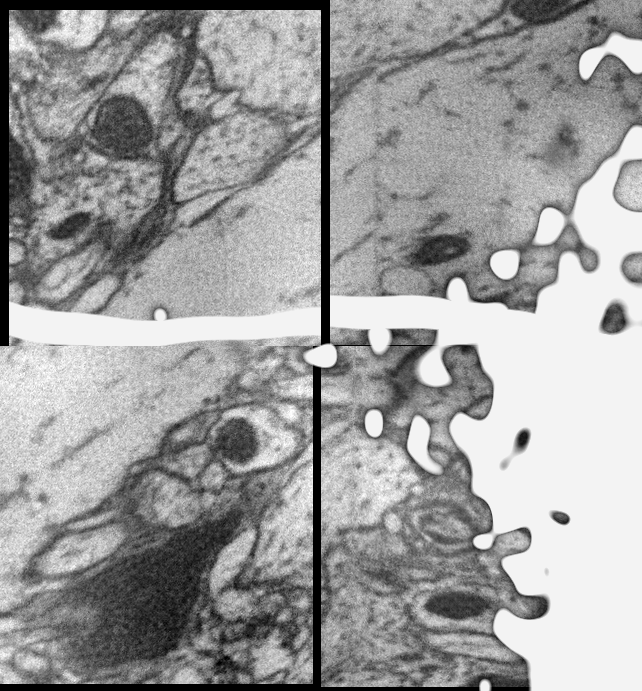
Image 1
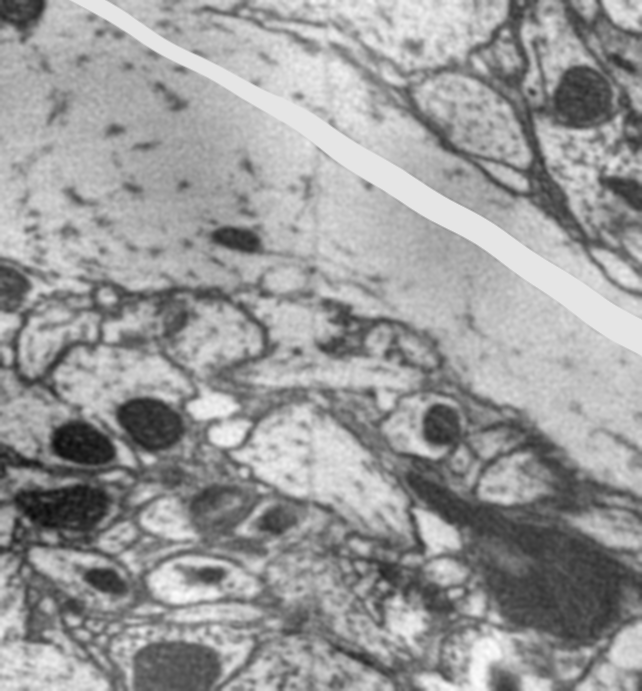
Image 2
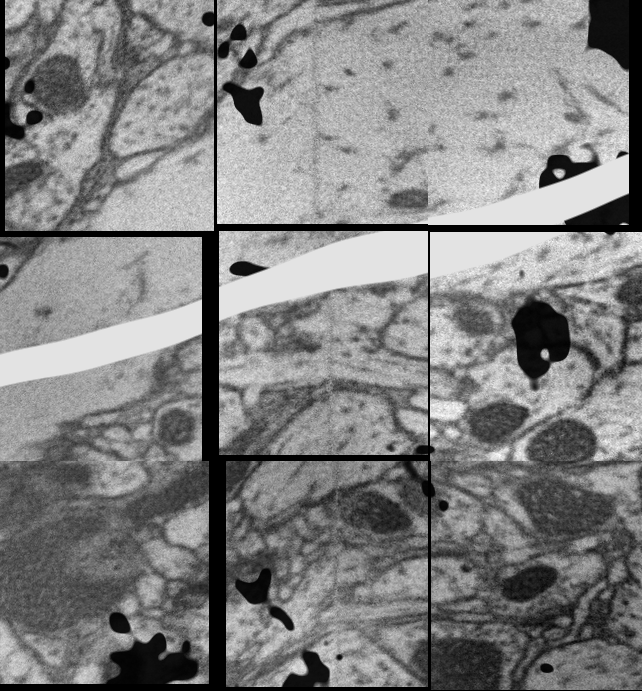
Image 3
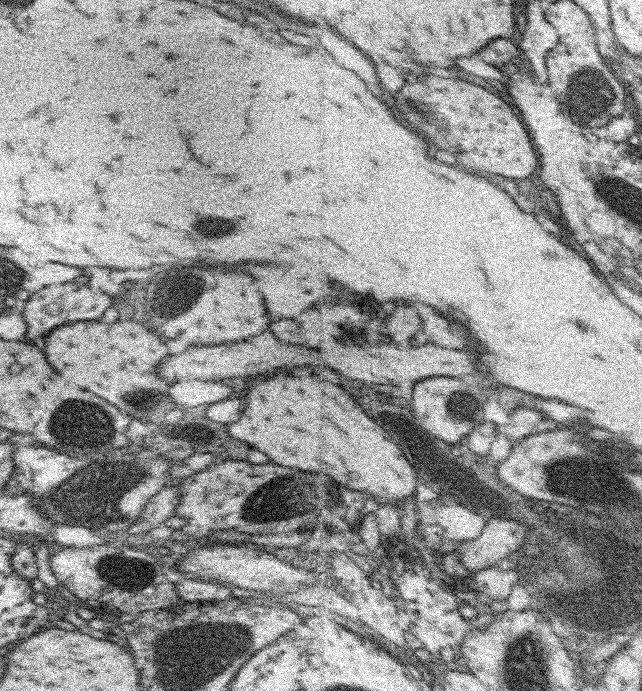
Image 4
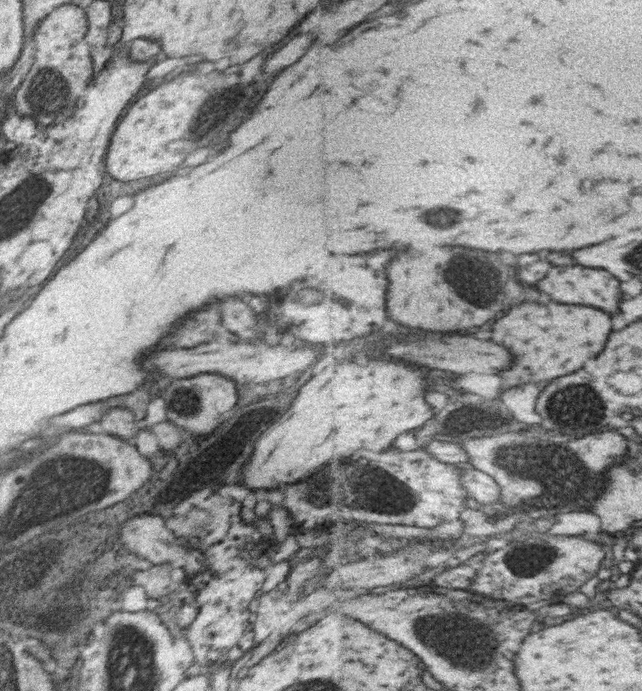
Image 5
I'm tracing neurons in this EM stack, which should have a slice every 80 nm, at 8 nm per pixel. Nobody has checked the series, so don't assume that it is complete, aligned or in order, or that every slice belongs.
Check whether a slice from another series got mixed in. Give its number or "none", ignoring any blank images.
none

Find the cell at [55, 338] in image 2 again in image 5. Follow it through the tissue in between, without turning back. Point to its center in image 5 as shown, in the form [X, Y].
[577, 285]

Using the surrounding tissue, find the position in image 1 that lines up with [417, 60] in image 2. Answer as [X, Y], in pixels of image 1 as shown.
[287, 100]

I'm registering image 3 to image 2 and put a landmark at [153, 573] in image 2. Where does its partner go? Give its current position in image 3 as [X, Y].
[486, 572]

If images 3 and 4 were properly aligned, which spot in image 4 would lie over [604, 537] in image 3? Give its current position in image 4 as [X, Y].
[43, 526]

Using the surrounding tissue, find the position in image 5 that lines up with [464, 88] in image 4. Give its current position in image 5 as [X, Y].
[178, 88]

